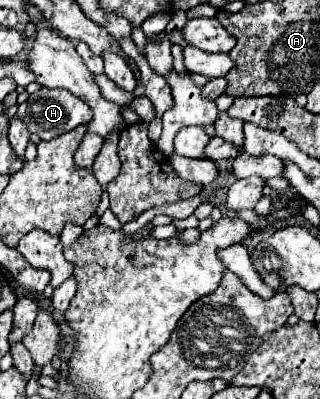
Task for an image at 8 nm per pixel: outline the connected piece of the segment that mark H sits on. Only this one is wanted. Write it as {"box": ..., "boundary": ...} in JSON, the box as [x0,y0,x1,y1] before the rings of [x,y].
{"box":[18,89,92,139],"boundary":[[[40,89],[32,93],[26,103],[18,105],[18,117],[28,125],[30,133],[38,133],[40,139],[54,139],[60,137],[78,125],[88,125],[92,121],[92,109],[80,97],[68,93],[66,89]]]}

